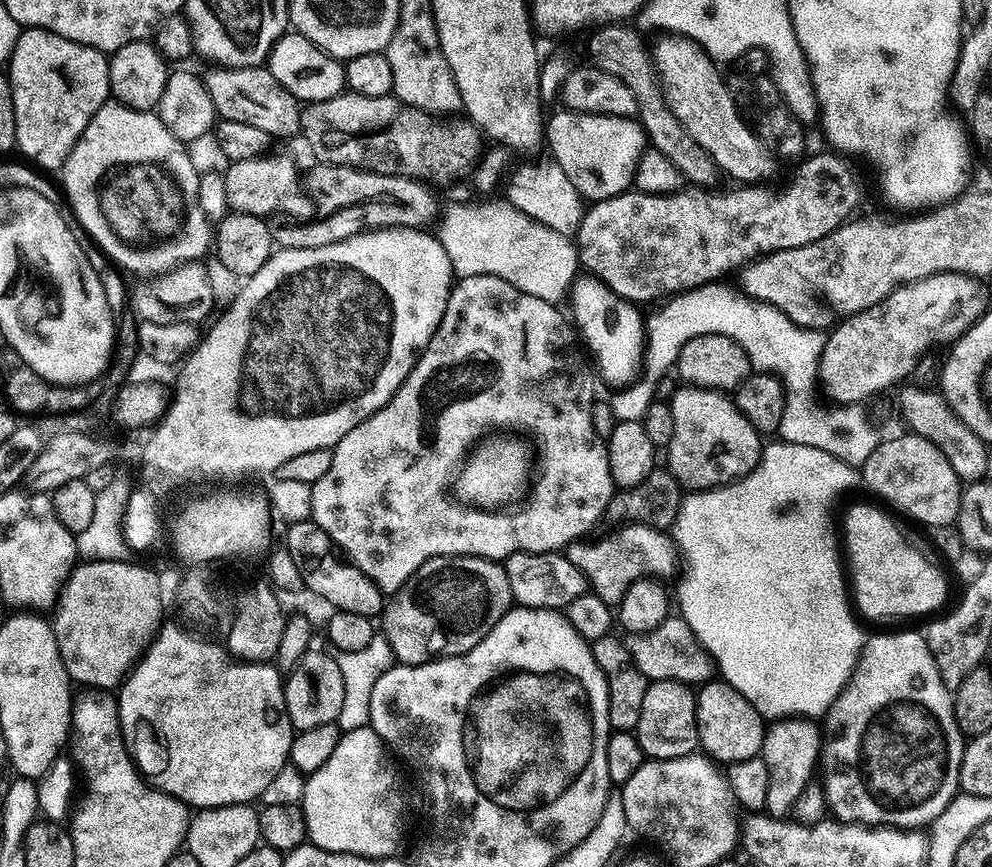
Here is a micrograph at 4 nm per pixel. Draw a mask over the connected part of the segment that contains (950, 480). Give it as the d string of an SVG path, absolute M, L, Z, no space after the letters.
M915 434L907 435L881 439L874 454L870 454L862 466L863 487L868 487L876 498L886 494L885 505L893 505L924 526L955 525L956 516L960 513L962 482L954 466L946 462L946 454L942 454L934 442Z

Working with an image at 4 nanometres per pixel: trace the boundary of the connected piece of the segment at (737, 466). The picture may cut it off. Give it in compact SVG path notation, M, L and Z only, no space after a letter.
M677 387L671 398L674 438L670 438L666 468L681 489L721 488L756 469L762 451L761 433L746 422L731 395L714 388Z

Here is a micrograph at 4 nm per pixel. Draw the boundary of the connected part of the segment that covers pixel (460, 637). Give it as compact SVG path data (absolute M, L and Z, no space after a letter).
M439 556L430 558L414 570L414 574L397 592L391 593L382 613L382 635L390 642L393 657L401 664L425 664L441 656L461 656L468 652L513 607L510 578L506 578L503 563L483 560L477 556Z

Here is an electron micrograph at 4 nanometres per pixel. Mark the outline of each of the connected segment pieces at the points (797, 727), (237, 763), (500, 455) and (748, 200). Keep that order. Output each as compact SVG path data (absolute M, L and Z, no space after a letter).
M802 716L773 720L767 725L764 734L764 745L760 755L764 757L766 766L770 770L770 787L766 790L764 808L767 815L784 818L789 815L798 802L798 794L806 790L806 786L813 783L818 765L822 760L822 728L815 719Z
M165 623L156 634L156 639L149 646L148 651L140 657L136 667L128 673L123 684L118 689L118 707L120 709L120 731L130 741L130 755L136 761L141 776L153 788L161 788L166 794L178 798L189 809L217 808L231 804L252 804L264 795L266 786L270 786L274 774L282 770L284 764L289 763L292 754L292 738L294 729L284 701L284 680L279 668L271 663L246 664L228 655L227 647L223 643L213 642L199 635L190 634L187 627L179 623Z
M492 435L481 439L471 449L470 455L454 476L455 499L477 510L500 510L505 507L503 504L512 504L516 499L519 501L529 491L534 476L533 457L532 460L528 457L528 448L522 441L512 436Z
M835 151L820 152L817 156L809 155L807 158L801 159L795 165L796 169L792 172L792 177L785 182L784 188L760 188L764 186L738 186L734 192L720 192L721 190L705 190L695 186L685 187L678 192L672 192L669 196L659 196L658 194L646 194L629 190L618 194L614 198L606 198L605 200L595 201L585 211L584 216L580 219L580 226L574 233L575 243L578 245L578 260L581 265L584 264L589 273L599 277L604 284L610 286L610 290L614 290L616 294L631 300L633 302L641 302L640 300L656 300L661 298L671 298L679 293L688 292L691 288L697 288L703 284L710 284L719 281L727 272L743 269L752 263L753 260L769 256L772 252L778 250L790 250L798 246L806 246L810 242L818 242L818 238L826 238L826 234L830 234L835 228L839 228L853 215L852 212L860 204L860 184L856 181L856 176L852 173L852 168L847 159L843 155L837 154Z

